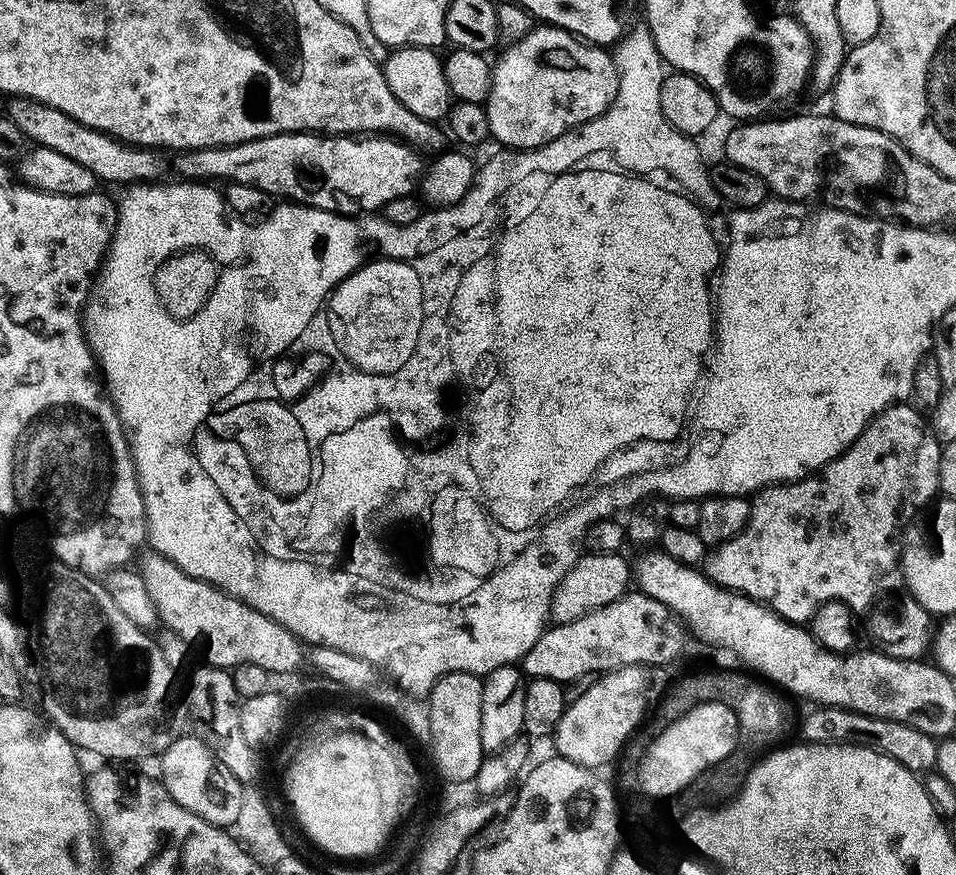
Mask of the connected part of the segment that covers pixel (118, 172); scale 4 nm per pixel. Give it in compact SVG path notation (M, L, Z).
M16 98L11 101L7 115L22 130L33 145L49 148L58 154L66 154L66 158L86 166L97 181L108 184L128 184L127 186L145 186L160 182L168 172L168 164L159 151L141 148L114 140L103 132L94 130L74 118L70 114L62 114L62 110L39 104L37 100Z

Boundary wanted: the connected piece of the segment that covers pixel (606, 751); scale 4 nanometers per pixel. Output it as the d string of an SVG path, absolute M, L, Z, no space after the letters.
M638 667L607 673L584 697L571 702L554 733L560 751L557 753L565 760L593 770L600 770L612 759L615 761L628 741L637 735L636 727L645 723L653 703L652 680L644 672L647 671L643 667Z

